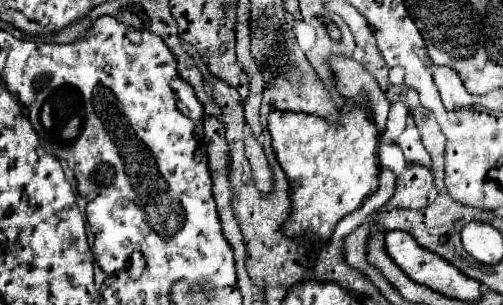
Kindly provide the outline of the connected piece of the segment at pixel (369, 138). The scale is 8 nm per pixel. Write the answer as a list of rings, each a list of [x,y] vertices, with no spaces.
[[[349,100],[346,106],[339,110],[339,116],[335,122],[327,122],[321,116],[313,114],[301,114],[301,112],[271,112],[269,114],[269,132],[273,138],[273,148],[277,154],[277,160],[281,168],[285,170],[291,184],[291,200],[293,200],[293,212],[291,218],[285,222],[285,234],[287,236],[299,236],[299,238],[311,238],[311,242],[317,246],[325,244],[325,238],[333,232],[337,222],[345,216],[357,210],[373,190],[377,190],[379,184],[379,130],[375,122],[371,120],[369,102],[357,104]]]

